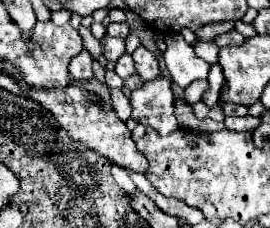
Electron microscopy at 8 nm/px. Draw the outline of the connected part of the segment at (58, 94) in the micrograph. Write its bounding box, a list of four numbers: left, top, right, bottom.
[23,86,147,174]

